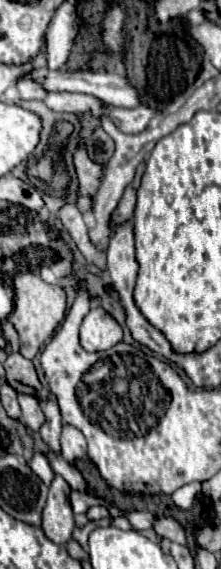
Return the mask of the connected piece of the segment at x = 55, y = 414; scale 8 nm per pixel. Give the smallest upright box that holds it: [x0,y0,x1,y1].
[38,395,62,453]

